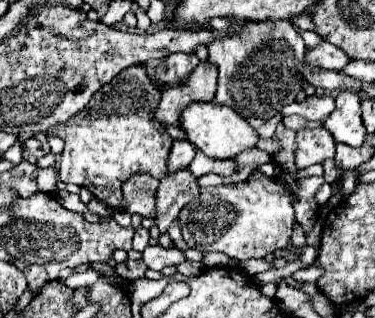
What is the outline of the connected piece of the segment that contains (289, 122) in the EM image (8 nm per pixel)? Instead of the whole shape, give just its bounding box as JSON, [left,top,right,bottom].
[283,114,321,130]

